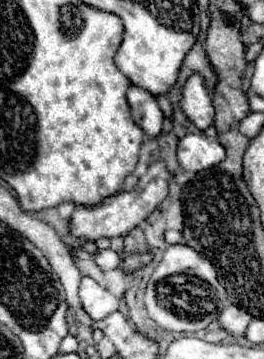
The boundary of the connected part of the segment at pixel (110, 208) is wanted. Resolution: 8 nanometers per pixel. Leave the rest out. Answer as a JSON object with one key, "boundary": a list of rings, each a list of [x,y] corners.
{"boundary":[[[156,160],[154,164],[148,166],[146,174],[138,180],[138,186],[132,192],[120,192],[116,196],[110,196],[96,208],[76,206],[76,210],[70,216],[70,234],[74,238],[86,238],[90,242],[96,242],[98,238],[126,236],[144,218],[148,218],[148,214],[152,214],[152,210],[168,196],[168,180],[170,180],[170,174],[166,170],[166,164],[162,160]]]}

